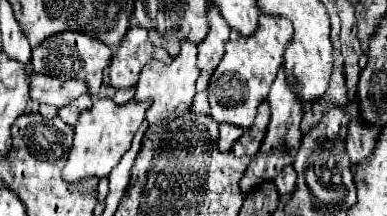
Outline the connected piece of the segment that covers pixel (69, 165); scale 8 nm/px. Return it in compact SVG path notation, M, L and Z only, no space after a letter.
M109 97L95 99L93 109L83 111L75 125L75 137L69 151L69 159L63 167L63 179L67 183L79 183L81 179L87 177L97 177L97 179L109 177L111 169L121 161L123 153L131 147L133 135L137 133L139 125L145 119L145 111L147 111L147 103L131 101L129 105L117 107Z

